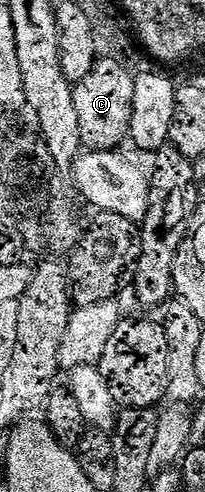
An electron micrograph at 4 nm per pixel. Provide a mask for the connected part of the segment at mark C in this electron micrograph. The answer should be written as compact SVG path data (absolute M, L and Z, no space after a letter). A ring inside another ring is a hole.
M97 60L83 79L75 82L72 90L74 107L77 108L81 146L89 152L113 152L124 142L125 137L112 137L112 129L124 129L131 134L132 111L134 101L135 76L129 74L116 60ZM96 129L96 133L88 133ZM104 137L112 137L111 145L100 145Z

